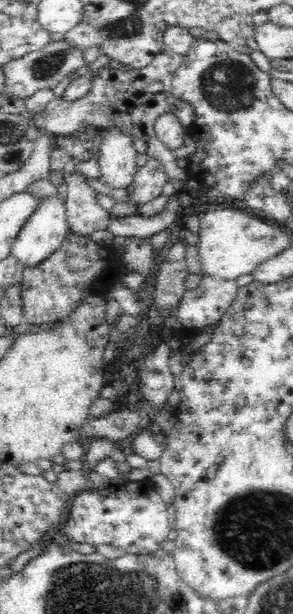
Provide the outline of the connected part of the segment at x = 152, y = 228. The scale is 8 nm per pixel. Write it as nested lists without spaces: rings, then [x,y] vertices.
[[[172,195],[163,211],[149,215],[149,217],[139,214],[117,218],[109,215],[107,230],[112,232],[114,236],[146,239],[157,232],[168,230],[170,226],[176,225],[177,223],[174,221],[178,209],[178,198]]]

